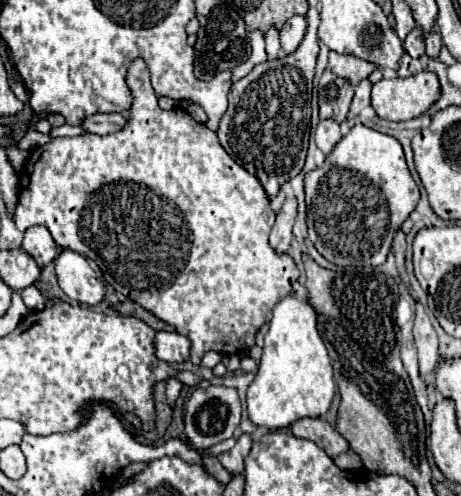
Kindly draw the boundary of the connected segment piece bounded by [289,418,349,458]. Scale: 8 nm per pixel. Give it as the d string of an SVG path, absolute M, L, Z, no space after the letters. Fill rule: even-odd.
M301 418L289 426L289 432L297 438L315 442L331 458L337 458L339 454L349 450L347 440L335 428L331 428L327 422L323 422L321 418Z

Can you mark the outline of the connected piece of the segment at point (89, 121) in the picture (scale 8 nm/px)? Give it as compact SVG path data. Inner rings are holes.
M93 114L83 120L83 128L91 134L113 134L127 124L125 114Z

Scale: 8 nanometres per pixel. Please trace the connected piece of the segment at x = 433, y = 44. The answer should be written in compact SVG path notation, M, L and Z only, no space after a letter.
M435 30L425 32L425 42L427 42L427 54L429 54L431 58L437 58L437 54L439 54L439 50L441 50L441 46L443 46L439 32L435 32Z

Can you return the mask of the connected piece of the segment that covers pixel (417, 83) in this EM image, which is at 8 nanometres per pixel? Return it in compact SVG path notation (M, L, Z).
M419 72L409 78L391 78L373 84L371 106L379 118L411 120L425 114L439 100L435 72Z

